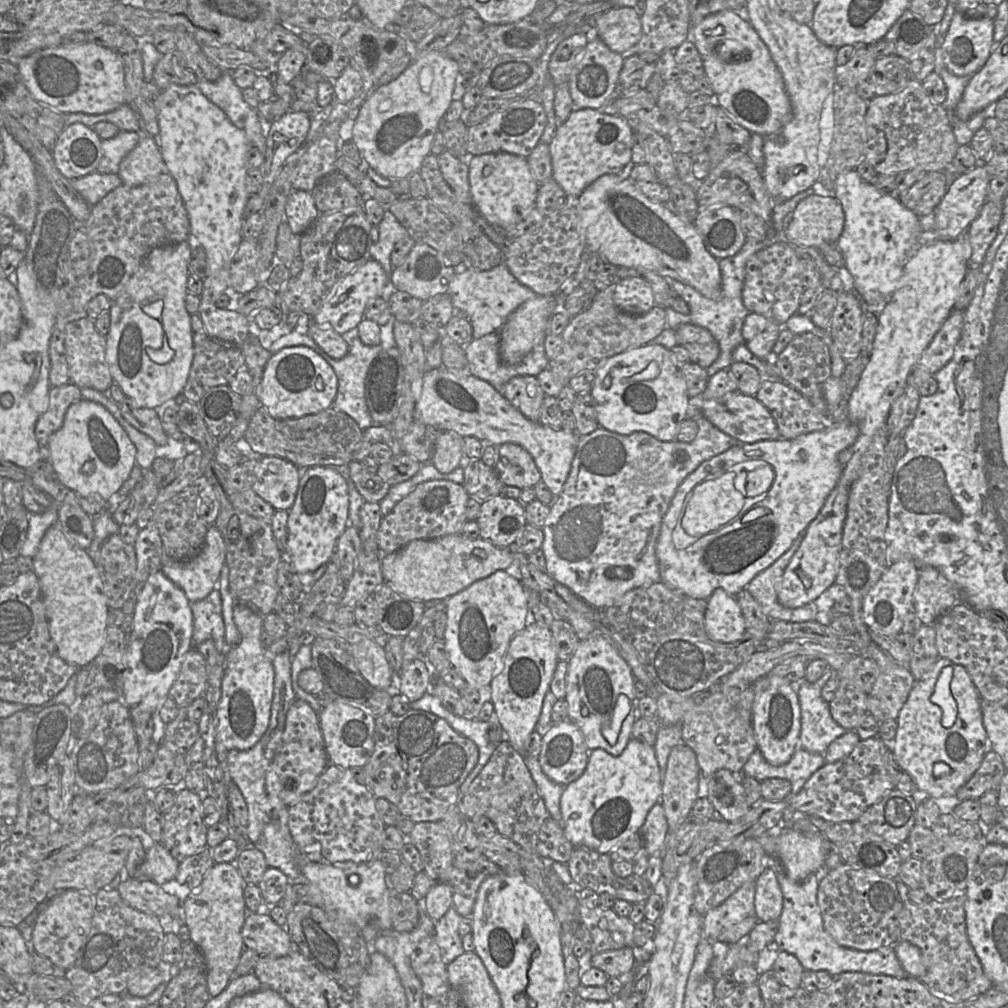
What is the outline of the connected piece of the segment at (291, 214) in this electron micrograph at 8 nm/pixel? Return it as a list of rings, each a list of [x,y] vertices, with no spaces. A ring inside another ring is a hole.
[[[303,190],[290,193],[285,212],[290,229],[297,235],[303,234],[320,214],[312,193]]]

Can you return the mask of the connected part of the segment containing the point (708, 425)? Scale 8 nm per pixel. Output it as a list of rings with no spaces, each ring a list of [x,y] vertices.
[[[690,398],[686,418],[693,419],[698,425],[696,437],[691,442],[680,442],[677,440],[660,441],[645,432],[633,432],[629,435],[622,435],[611,432],[599,426],[592,433],[585,436],[578,436],[577,447],[573,457],[571,468],[558,497],[550,505],[550,512],[543,526],[544,540],[542,551],[546,560],[546,572],[559,583],[568,587],[574,594],[584,600],[590,606],[605,610],[611,607],[625,593],[636,588],[648,587],[661,581],[660,568],[656,557],[656,544],[661,529],[664,515],[666,514],[673,496],[681,482],[693,472],[701,463],[717,456],[729,449],[735,440],[728,434],[719,430],[700,411],[700,398]]]

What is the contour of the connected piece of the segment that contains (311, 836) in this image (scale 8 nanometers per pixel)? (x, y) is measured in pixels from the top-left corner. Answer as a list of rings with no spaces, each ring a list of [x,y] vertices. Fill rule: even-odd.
[[[329,764],[316,786],[289,807],[288,826],[302,860],[333,865],[381,859],[386,826],[376,809],[376,797],[355,780],[351,769]]]

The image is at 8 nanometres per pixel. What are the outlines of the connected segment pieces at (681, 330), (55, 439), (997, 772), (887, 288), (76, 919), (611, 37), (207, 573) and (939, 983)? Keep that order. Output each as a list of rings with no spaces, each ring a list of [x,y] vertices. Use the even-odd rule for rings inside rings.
[[[682,324],[675,329],[675,334],[677,344],[689,352],[692,363],[707,370],[719,357],[719,344],[704,327]]]
[[[85,399],[68,408],[62,427],[48,441],[48,450],[57,479],[83,497],[99,496],[108,500],[121,488],[136,464],[136,448],[121,424],[103,405]]]
[[[989,748],[981,764],[981,768],[972,781],[965,784],[957,795],[949,798],[947,802],[941,803],[941,813],[954,812],[957,805],[964,800],[979,800],[988,791],[998,791],[1002,778],[1007,772],[1001,757]]]
[[[856,169],[843,172],[837,177],[834,196],[841,204],[845,216],[844,228],[836,245],[851,275],[853,291],[866,309],[878,315],[895,291],[906,263],[927,240],[924,239],[919,217],[905,207],[896,195],[881,193],[872,183],[864,181]]]
[[[66,890],[47,899],[32,929],[32,942],[36,953],[67,971],[78,958],[78,953],[90,932],[94,910],[94,897],[77,890]]]
[[[611,7],[593,16],[598,38],[612,51],[623,55],[632,53],[642,37],[641,17],[631,7]]]
[[[215,524],[208,527],[200,552],[192,559],[178,562],[165,556],[162,546],[161,571],[181,588],[192,603],[207,597],[220,579],[225,563],[226,545]]]
[[[961,893],[949,900],[930,899],[926,903],[903,903],[898,915],[900,940],[908,941],[919,948],[925,973],[921,981],[937,997],[950,1003],[974,998],[991,986],[966,933],[966,894]]]

